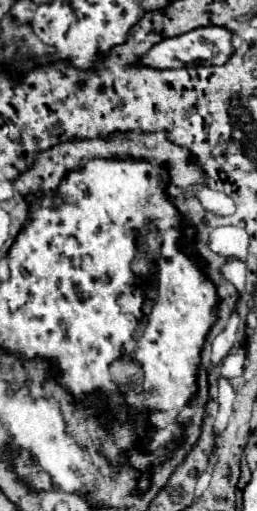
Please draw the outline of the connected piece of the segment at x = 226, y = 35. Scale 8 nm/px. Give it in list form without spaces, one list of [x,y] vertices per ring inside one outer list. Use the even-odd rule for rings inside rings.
[[[209,25],[209,27],[199,27],[193,29],[185,35],[173,37],[173,39],[165,39],[161,43],[157,43],[147,55],[145,59],[141,59],[141,63],[149,65],[149,67],[157,67],[157,69],[177,69],[177,67],[197,67],[197,65],[223,65],[231,59],[235,51],[233,45],[233,33],[225,27],[217,27],[217,25]]]

